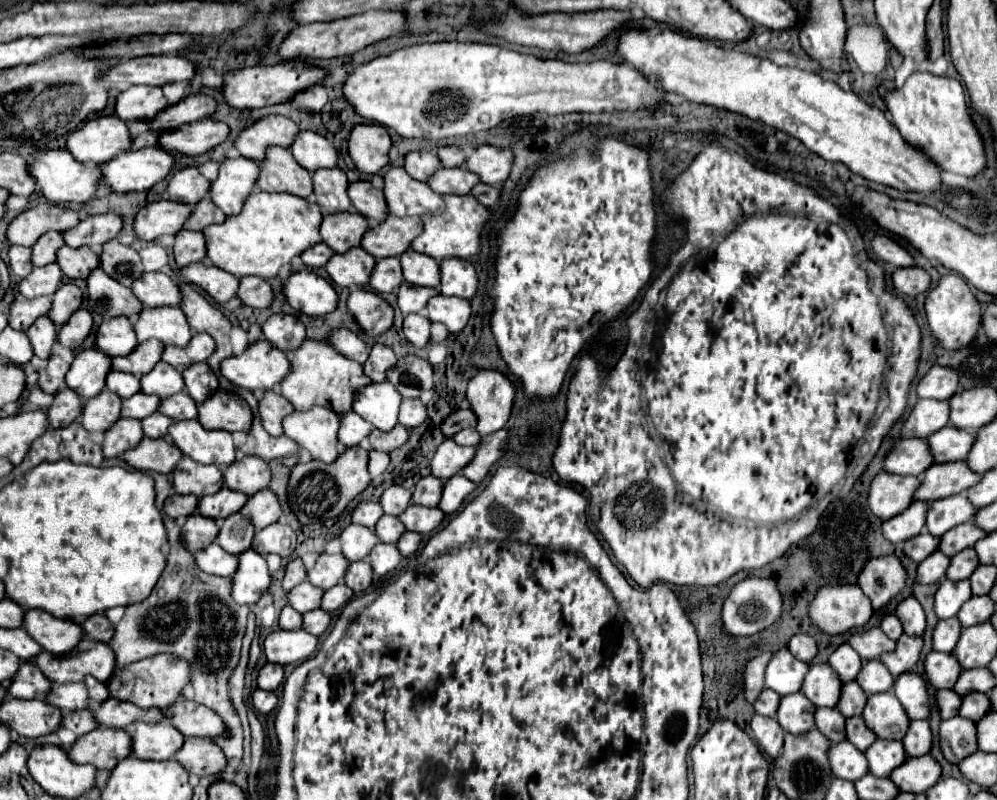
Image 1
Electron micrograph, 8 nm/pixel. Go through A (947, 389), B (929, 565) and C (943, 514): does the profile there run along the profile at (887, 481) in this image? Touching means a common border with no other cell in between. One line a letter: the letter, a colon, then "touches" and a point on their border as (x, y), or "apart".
A: apart
B: apart
C: apart

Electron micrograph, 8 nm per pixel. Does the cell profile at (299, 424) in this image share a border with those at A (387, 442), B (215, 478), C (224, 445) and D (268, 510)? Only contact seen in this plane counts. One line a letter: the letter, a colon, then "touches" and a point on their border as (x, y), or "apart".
A: apart
B: apart
C: apart
D: apart

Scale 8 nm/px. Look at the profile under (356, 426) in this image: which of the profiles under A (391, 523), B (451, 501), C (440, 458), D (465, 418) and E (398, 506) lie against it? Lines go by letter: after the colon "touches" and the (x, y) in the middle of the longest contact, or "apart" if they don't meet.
A: apart
B: apart
C: apart
D: apart
E: apart

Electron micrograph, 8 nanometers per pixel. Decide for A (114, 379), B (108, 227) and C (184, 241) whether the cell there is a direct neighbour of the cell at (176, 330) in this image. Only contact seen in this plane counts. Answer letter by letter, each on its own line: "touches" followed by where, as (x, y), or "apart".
A: apart
B: apart
C: apart

